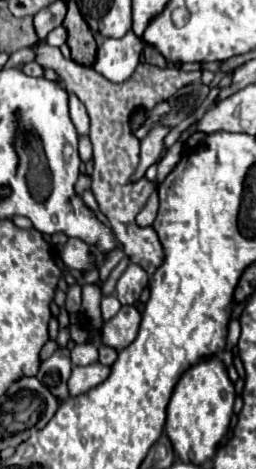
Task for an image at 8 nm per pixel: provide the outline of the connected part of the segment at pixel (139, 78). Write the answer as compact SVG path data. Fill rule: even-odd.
M38 41L32 47L36 55L36 63L56 71L64 87L74 93L88 109L90 115L90 141L94 147L94 173L92 173L92 193L98 201L100 211L108 217L110 227L116 239L124 245L126 255L138 263L148 275L152 275L164 261L162 243L152 227L138 227L134 217L146 205L150 193L154 191L154 183L148 179L140 179L138 183L130 183L132 173L138 167L140 155L140 141L132 135L128 123L130 117L138 109L152 109L154 105L172 97L180 87L194 83L200 79L200 71L178 71L178 69L160 69L150 63L140 63L134 75L124 83L112 83L98 75L92 67L74 63L72 59L64 57L58 47L50 47L46 41Z

